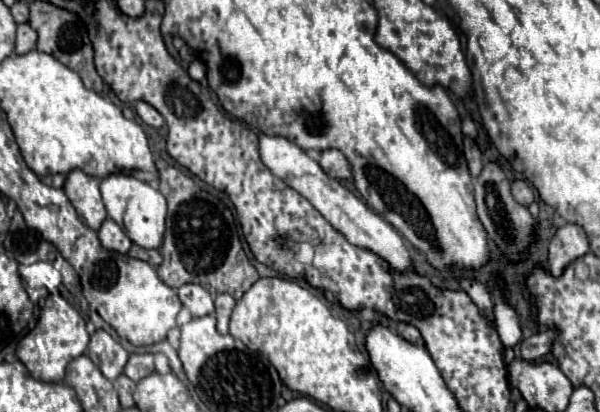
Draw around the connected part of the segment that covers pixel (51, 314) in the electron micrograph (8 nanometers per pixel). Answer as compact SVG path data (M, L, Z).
M50 295L46 299L46 305L40 313L36 327L18 343L18 359L26 365L30 375L40 381L52 381L60 383L66 375L66 367L72 359L84 355L88 347L88 331L84 319L78 315L78 311L60 295Z

